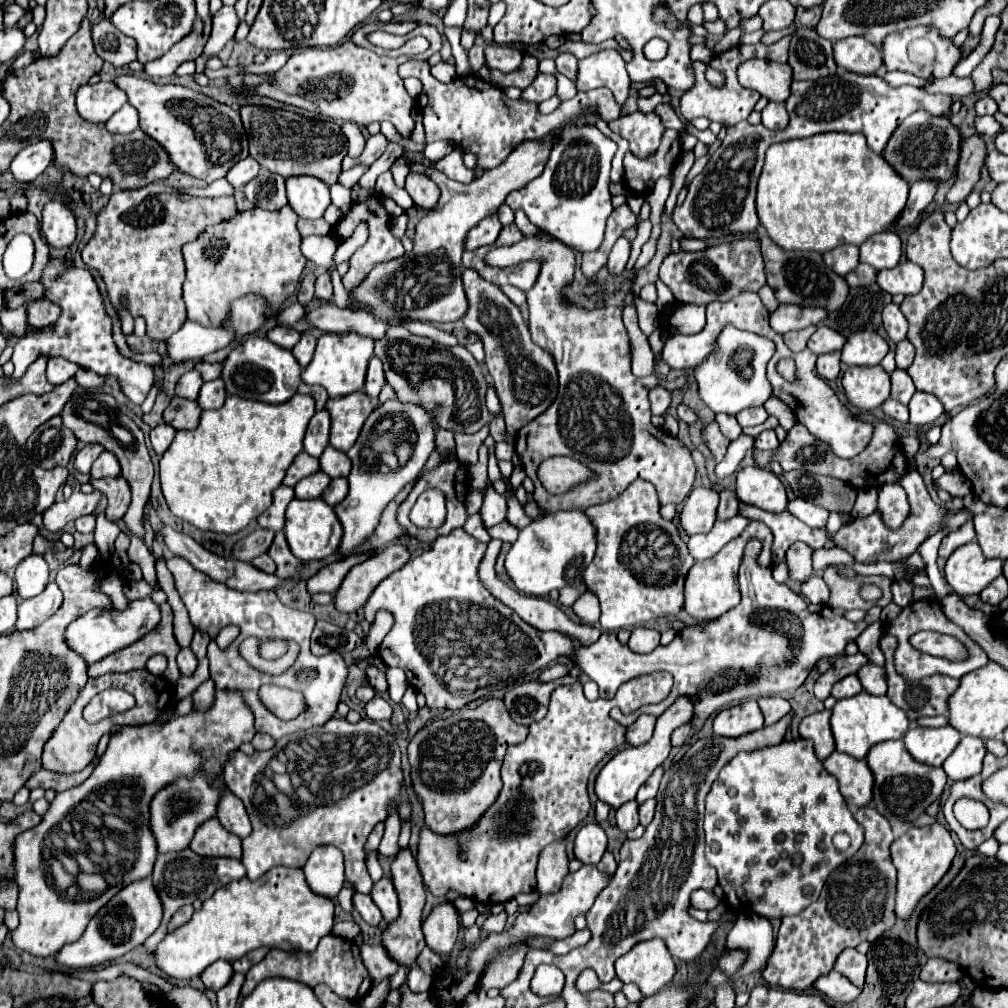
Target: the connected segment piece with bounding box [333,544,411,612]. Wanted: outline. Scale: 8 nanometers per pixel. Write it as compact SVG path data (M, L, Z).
M391 544L385 550L375 552L363 564L353 566L335 594L333 602L335 602L337 610L341 610L341 612L359 610L371 596L373 588L383 578L397 572L409 558L411 558L411 554L409 554L407 546Z

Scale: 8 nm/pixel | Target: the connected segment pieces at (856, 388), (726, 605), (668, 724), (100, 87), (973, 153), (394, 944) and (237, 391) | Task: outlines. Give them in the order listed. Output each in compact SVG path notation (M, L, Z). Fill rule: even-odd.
M853 366L843 374L841 384L847 402L859 410L879 408L891 390L889 374L881 366Z
M751 520L749 526L743 530L743 534L739 538L725 544L721 548L721 552L717 552L713 558L703 560L703 562L695 562L695 566L689 570L687 580L685 580L685 610L693 618L713 620L713 618L719 618L721 614L725 614L727 610L731 610L739 604L741 594L739 594L739 584L737 584L737 572L739 572L739 564L741 564L741 558L743 558L743 548L751 538L757 538L757 540L763 542L763 552L761 552L761 558L759 558L761 566L769 568L773 564L773 558L771 558L773 534L763 522Z
M681 698L677 700L669 710L665 710L659 718L657 718L657 724L655 724L655 734L649 742L633 748L633 746L627 746L623 750L619 750L605 766L603 770L599 772L597 776L597 782L595 782L595 794L599 796L599 800L607 802L609 806L613 806L615 810L629 802L629 800L635 800L635 794L637 790L645 784L645 780L653 774L653 770L657 766L661 766L665 762L665 758L669 756L669 750L671 750L671 742L669 742L669 736L675 728L679 728L681 724L685 724L693 714L693 702L689 698Z
M101 80L97 84L85 84L77 92L79 114L95 124L105 124L125 102L127 94L113 82Z
M973 134L965 138L961 144L957 178L945 196L949 204L959 204L967 198L967 194L973 190L973 186L979 180L979 170L983 168L983 162L985 162L985 142L981 140L981 136Z
M399 850L399 854L393 860L391 872L393 872L393 884L395 884L395 890L399 896L401 912L393 922L389 922L383 928L383 934L381 934L383 948L399 966L405 966L407 970L411 970L417 956L425 948L425 938L421 932L421 912L425 906L425 886L423 886L423 878L421 878L421 872L417 868L417 862L409 850Z
M249 336L231 350L227 360L223 362L221 378L225 382L227 394L267 404L281 404L297 392L297 386L301 384L301 366L289 350L273 344L263 336Z

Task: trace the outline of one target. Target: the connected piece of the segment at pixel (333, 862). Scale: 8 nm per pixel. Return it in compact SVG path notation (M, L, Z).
M319 846L303 866L309 888L325 898L335 898L343 888L343 856L335 846Z

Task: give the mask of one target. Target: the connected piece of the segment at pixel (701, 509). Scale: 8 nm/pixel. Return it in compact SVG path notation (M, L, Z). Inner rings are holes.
M695 488L681 512L681 528L693 536L701 532L709 532L715 524L719 494L711 488Z

